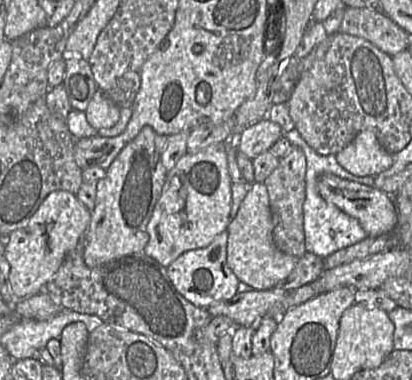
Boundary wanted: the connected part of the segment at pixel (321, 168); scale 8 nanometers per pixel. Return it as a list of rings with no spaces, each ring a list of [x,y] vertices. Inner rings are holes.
[[[295,128],[286,133],[285,136],[293,146],[298,146],[303,151],[306,158],[306,197],[303,203],[303,228],[306,252],[313,253],[325,259],[334,252],[356,244],[368,237],[357,219],[343,213],[320,196],[317,188],[317,180],[320,175],[330,173],[342,179],[373,186],[374,177],[356,176],[349,173],[337,162],[335,155],[321,155],[313,150]]]

